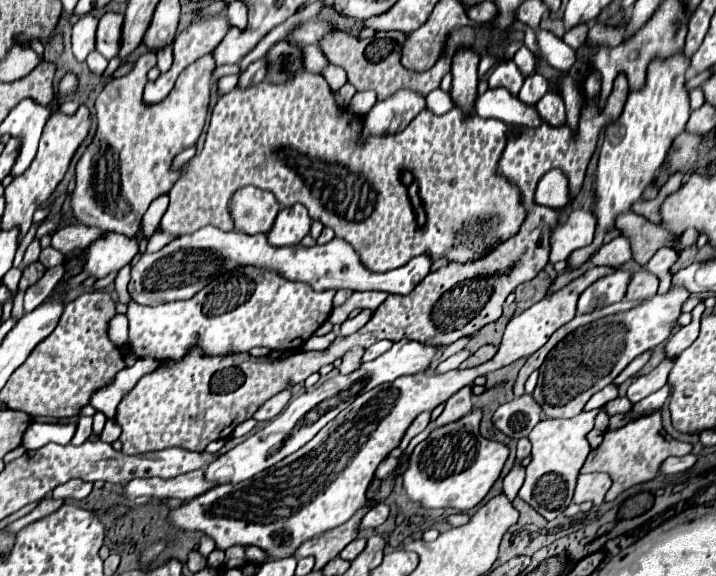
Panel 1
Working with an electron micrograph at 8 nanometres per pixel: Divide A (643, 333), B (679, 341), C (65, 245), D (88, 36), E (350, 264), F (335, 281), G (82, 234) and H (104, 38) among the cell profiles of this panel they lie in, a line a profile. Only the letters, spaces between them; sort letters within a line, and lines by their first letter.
A
B
C G
D
E F
H

